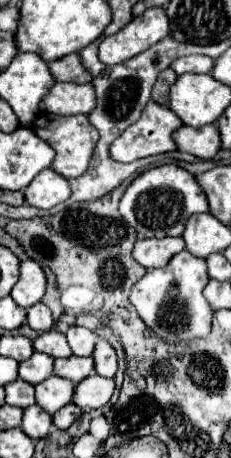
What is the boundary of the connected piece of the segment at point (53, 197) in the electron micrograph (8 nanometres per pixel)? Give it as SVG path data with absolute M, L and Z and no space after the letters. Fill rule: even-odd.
M43 170L25 190L25 202L33 208L49 210L61 202L65 202L71 194L69 182L59 176L55 170Z

